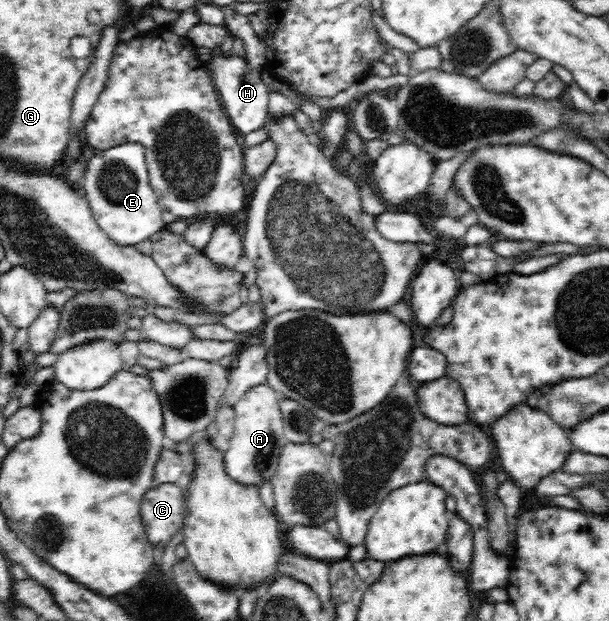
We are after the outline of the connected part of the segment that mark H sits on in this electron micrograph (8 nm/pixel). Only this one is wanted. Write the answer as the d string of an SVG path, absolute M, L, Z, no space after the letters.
M220 48L214 49L213 59L207 68L219 93L220 103L230 123L242 134L250 134L258 128L264 128L268 122L268 83L267 76L262 76L250 68L246 59L236 55L221 57Z

